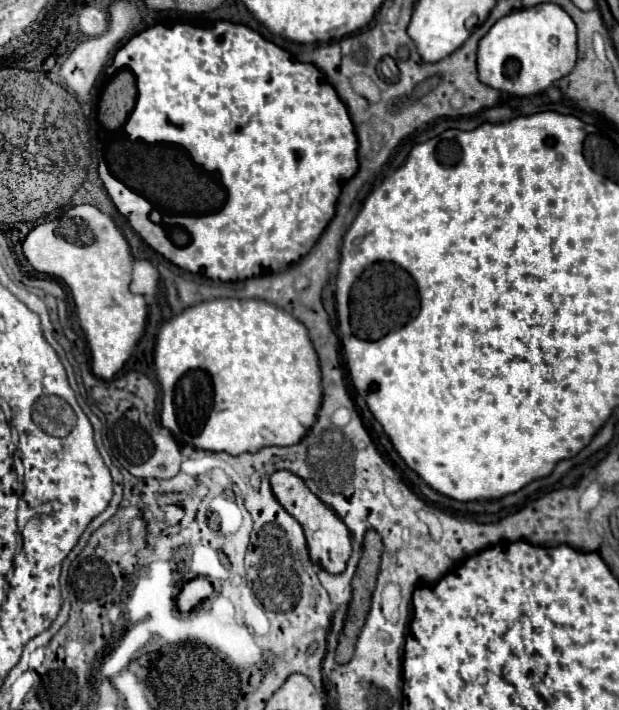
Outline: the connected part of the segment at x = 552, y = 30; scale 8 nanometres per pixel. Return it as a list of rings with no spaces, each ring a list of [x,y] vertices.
[[[538,4],[532,8],[512,10],[480,40],[476,64],[478,78],[496,90],[512,96],[544,92],[556,80],[570,74],[576,64],[576,26],[556,4]]]

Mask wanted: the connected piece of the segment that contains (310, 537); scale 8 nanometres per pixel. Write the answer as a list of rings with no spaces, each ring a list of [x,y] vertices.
[[[288,470],[274,472],[270,478],[270,486],[272,486],[276,500],[302,524],[312,562],[330,574],[344,572],[346,562],[352,554],[352,546],[350,546],[350,532],[348,532],[346,524],[340,520],[340,516],[330,506],[326,506],[320,498],[316,498],[316,494],[312,494],[308,490],[308,486],[304,484],[304,480],[300,476],[296,476]]]

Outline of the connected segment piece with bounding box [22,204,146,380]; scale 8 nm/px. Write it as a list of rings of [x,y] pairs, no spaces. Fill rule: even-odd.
[[[74,206],[64,212],[64,216],[32,228],[22,248],[38,272],[60,278],[72,290],[78,322],[90,352],[92,372],[104,380],[112,380],[130,358],[146,324],[144,298],[128,290],[132,254],[115,221],[96,206]],[[90,232],[94,236],[92,242],[80,240],[90,238]]]

